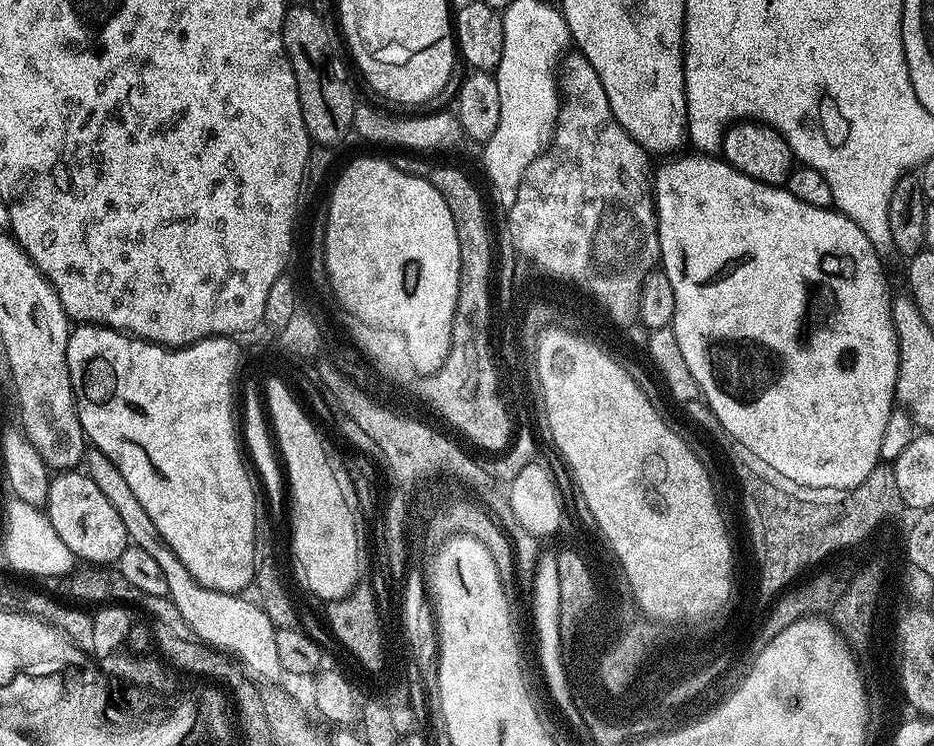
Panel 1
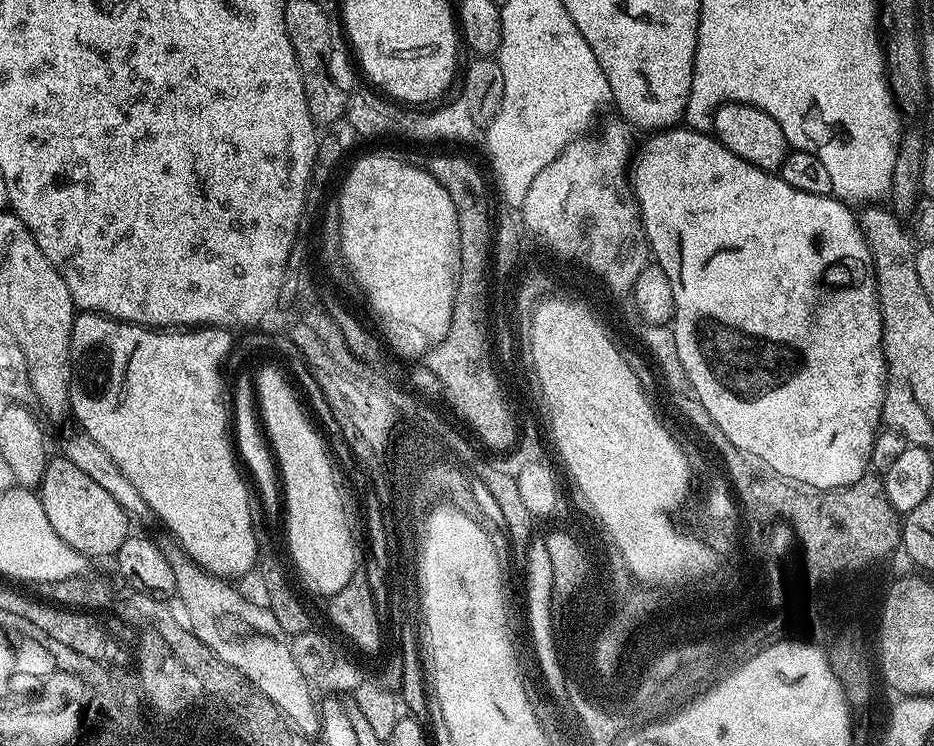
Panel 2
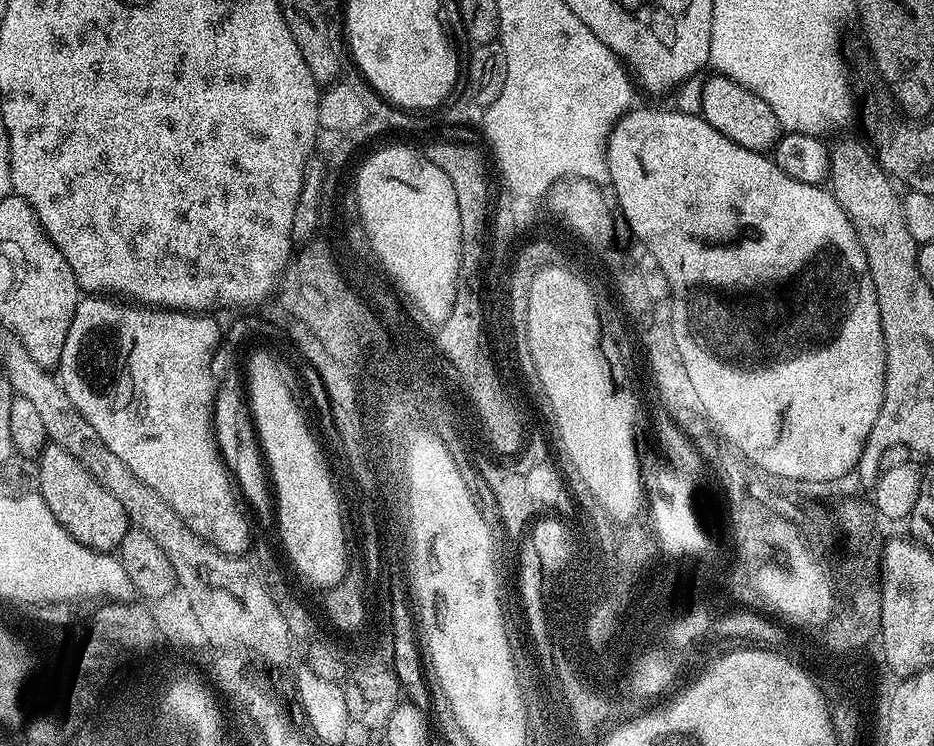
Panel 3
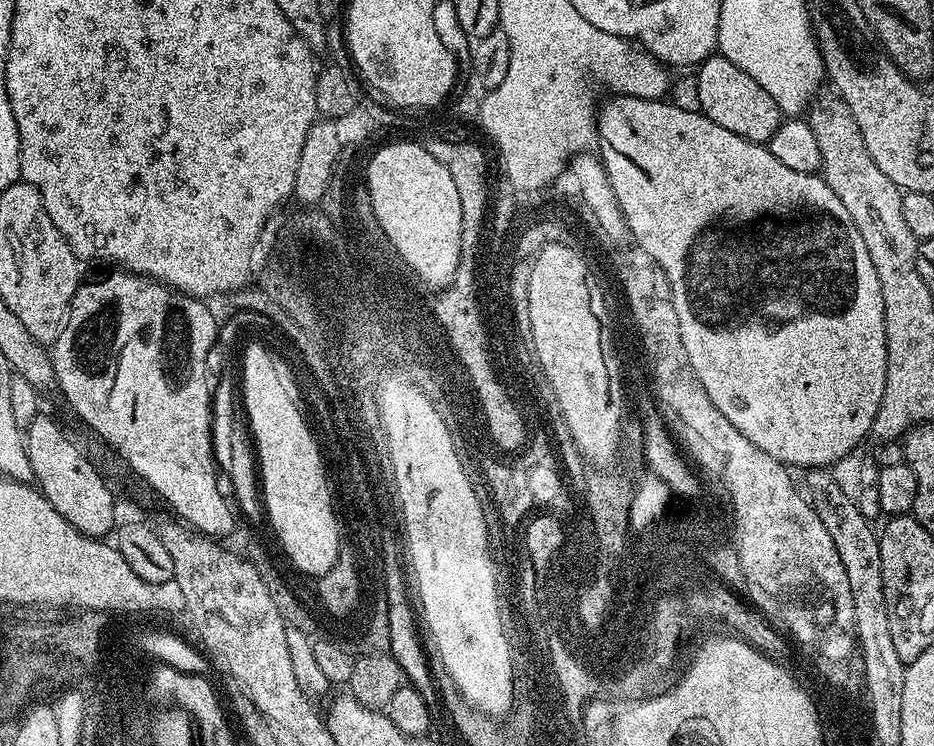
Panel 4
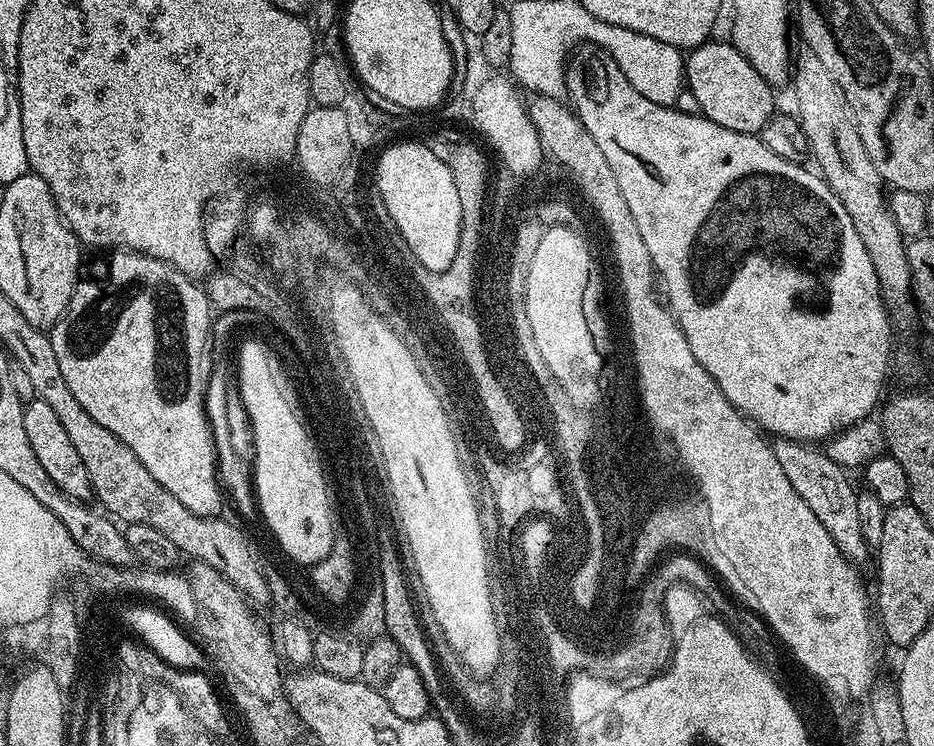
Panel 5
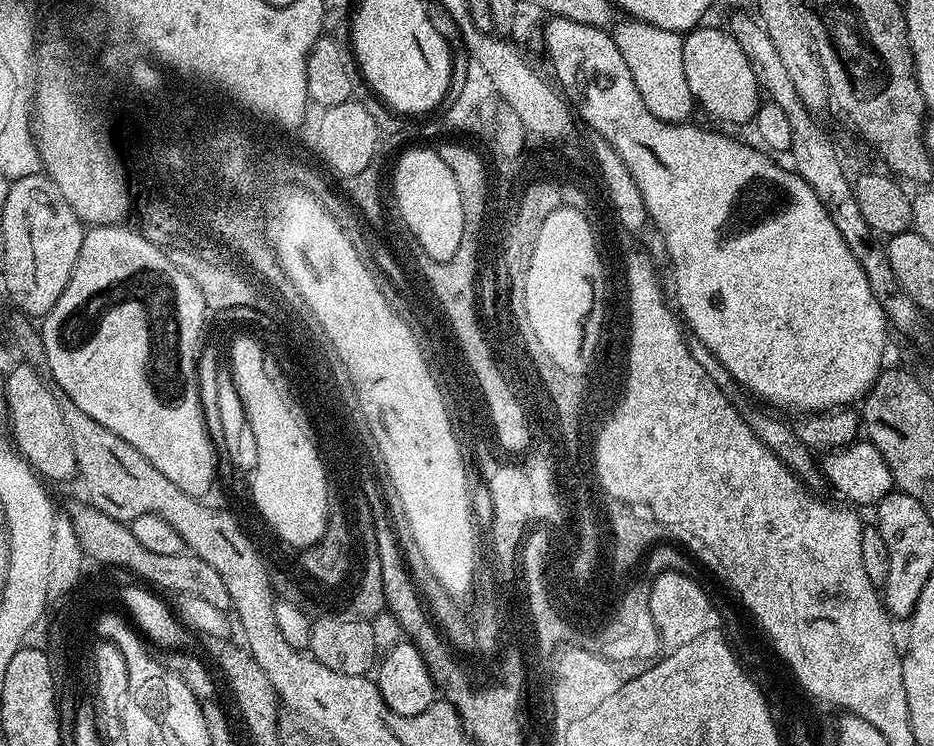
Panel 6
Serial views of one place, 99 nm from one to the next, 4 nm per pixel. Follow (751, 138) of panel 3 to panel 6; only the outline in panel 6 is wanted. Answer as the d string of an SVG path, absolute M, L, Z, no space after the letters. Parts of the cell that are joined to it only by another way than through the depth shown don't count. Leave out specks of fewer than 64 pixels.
M697 26L683 37L682 62L686 62L686 86L690 86L693 101L724 124L755 121L762 93L746 54L742 54L742 46L738 46L732 33L723 27L704 27Z

